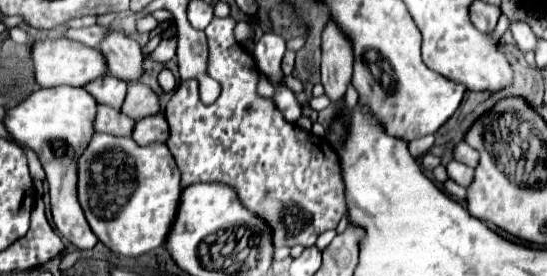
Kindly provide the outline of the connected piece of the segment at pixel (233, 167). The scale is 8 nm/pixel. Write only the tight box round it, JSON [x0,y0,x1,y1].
[165,17,345,247]

